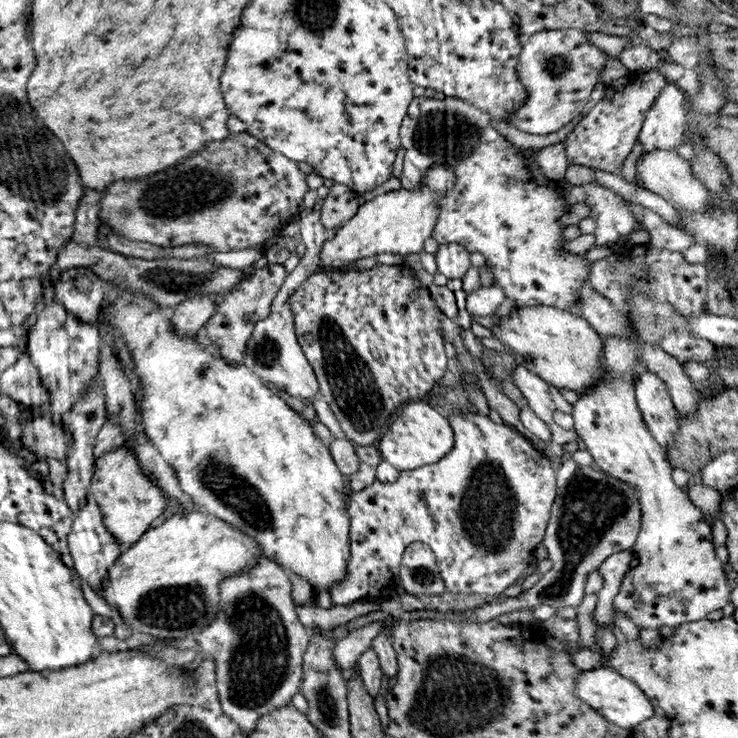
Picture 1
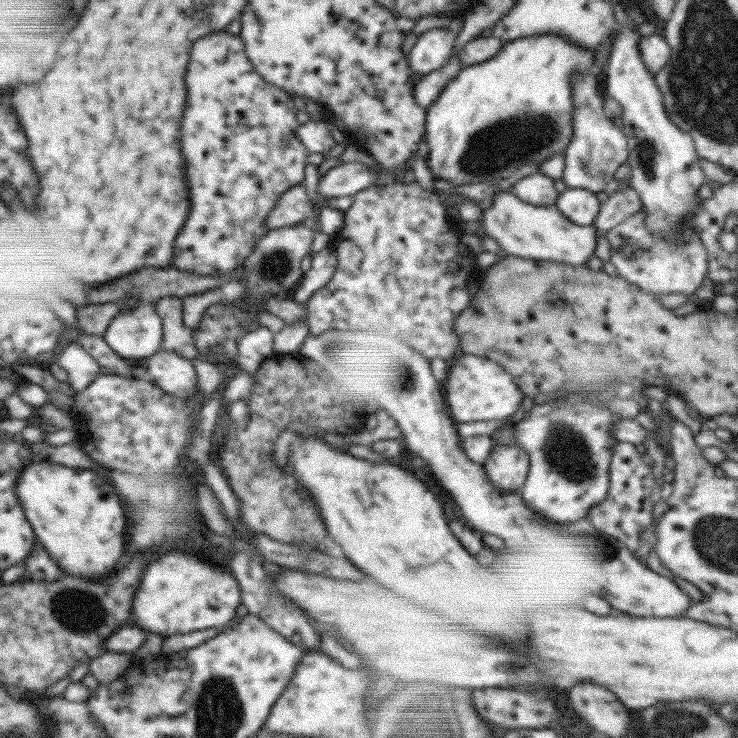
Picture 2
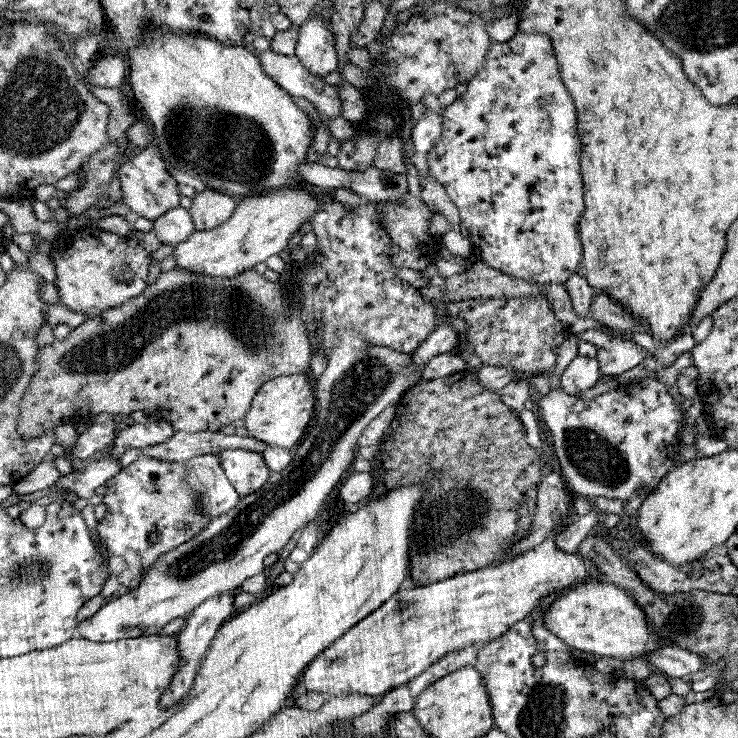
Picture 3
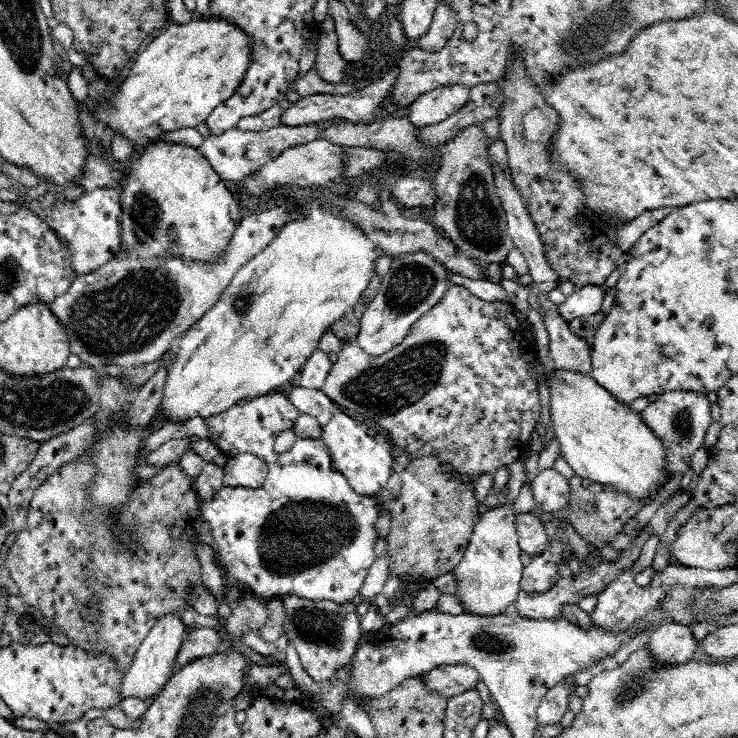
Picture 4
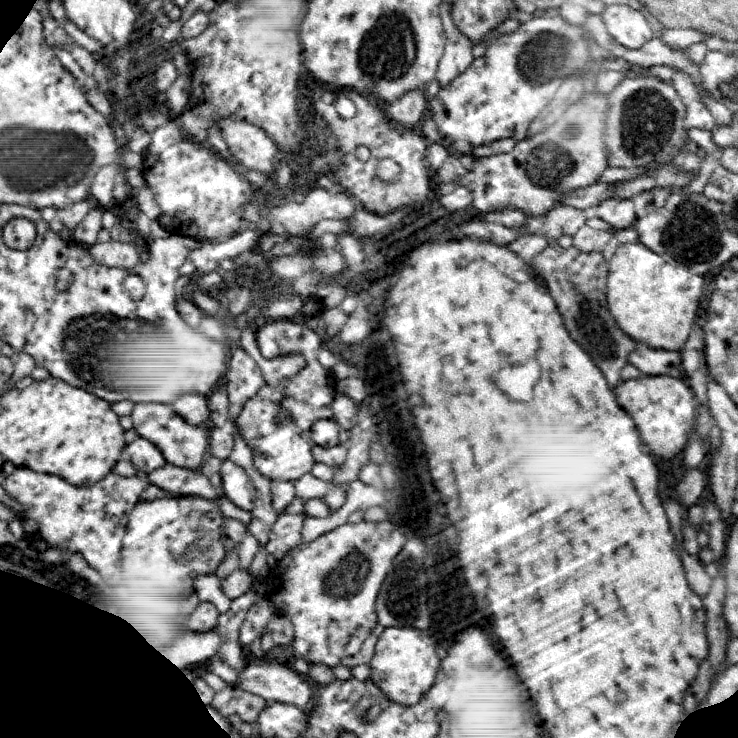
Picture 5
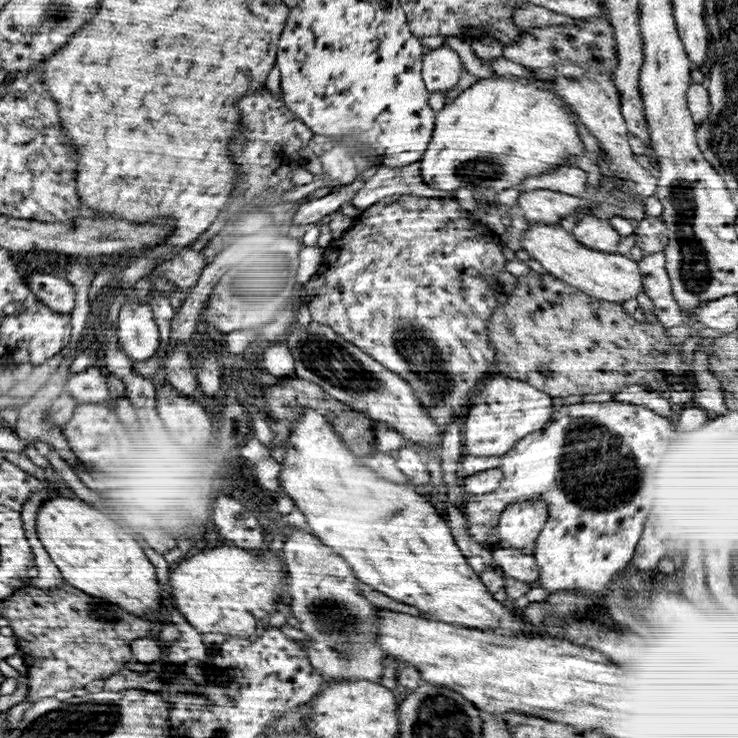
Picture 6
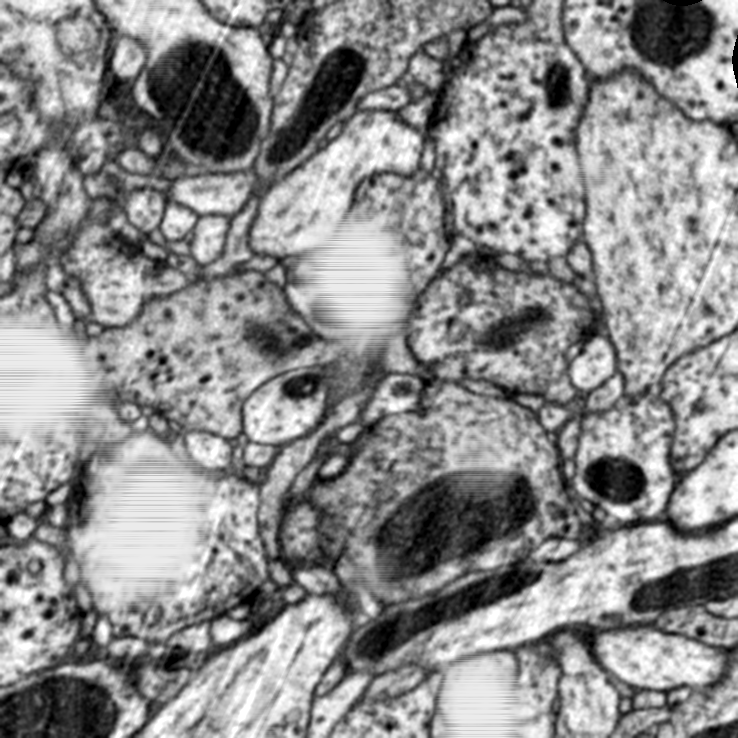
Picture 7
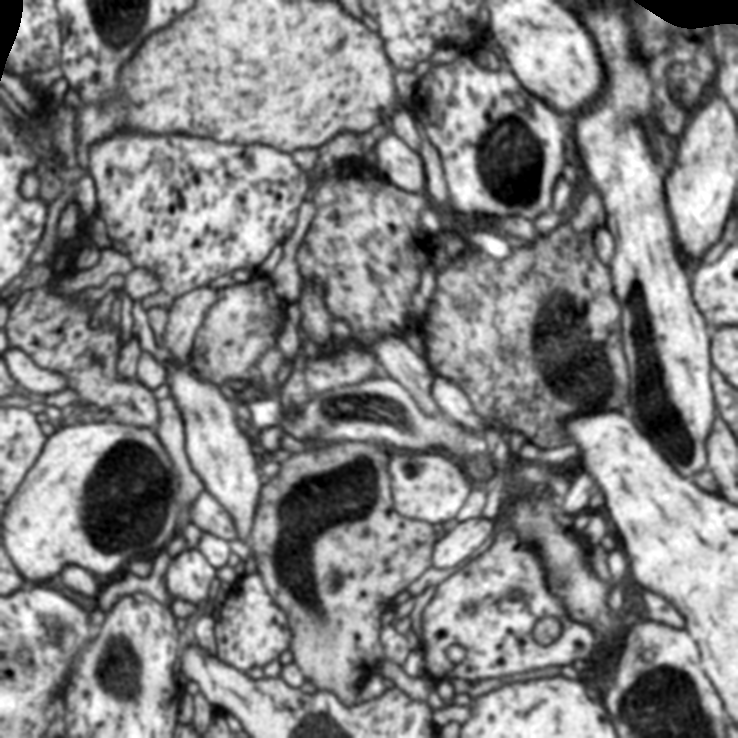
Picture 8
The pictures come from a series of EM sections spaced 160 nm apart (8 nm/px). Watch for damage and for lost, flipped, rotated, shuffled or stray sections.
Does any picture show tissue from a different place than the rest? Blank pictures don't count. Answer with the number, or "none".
5

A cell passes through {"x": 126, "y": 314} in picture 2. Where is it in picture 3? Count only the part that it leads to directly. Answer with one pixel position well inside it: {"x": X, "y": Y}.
{"x": 616, "y": 355}

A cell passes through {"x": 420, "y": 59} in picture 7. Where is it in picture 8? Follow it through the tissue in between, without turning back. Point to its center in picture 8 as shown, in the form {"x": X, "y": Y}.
{"x": 140, "y": 282}

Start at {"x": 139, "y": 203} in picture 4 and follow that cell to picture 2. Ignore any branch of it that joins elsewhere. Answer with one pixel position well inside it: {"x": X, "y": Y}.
{"x": 179, "y": 594}

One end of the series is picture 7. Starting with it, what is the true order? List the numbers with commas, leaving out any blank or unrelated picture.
7, 8, 3, 2, 6, 4, 1

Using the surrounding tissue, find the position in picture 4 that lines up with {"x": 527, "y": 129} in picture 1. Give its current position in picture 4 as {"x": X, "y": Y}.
{"x": 690, "y": 520}

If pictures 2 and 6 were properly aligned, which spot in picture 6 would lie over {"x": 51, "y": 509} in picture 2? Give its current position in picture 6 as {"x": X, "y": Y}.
{"x": 51, "y": 529}

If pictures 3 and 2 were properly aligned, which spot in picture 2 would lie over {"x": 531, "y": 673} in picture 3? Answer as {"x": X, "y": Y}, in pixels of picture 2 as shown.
{"x": 233, "y": 660}

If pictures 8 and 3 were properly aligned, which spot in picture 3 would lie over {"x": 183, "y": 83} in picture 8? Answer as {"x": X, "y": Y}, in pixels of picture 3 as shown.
{"x": 627, "y": 110}

